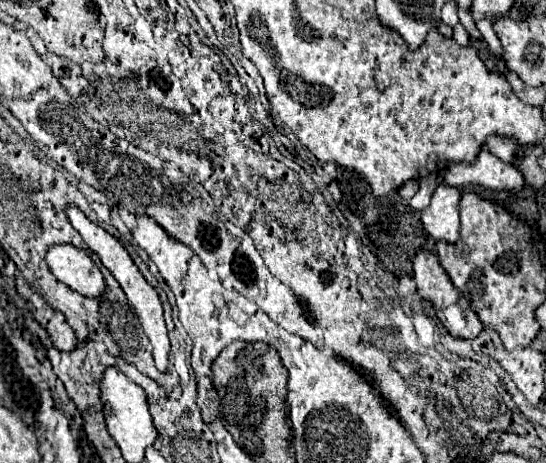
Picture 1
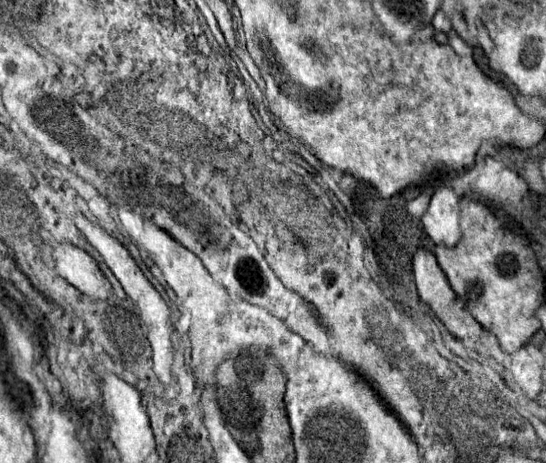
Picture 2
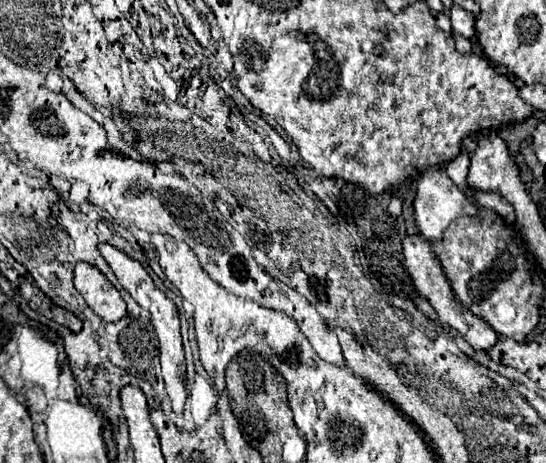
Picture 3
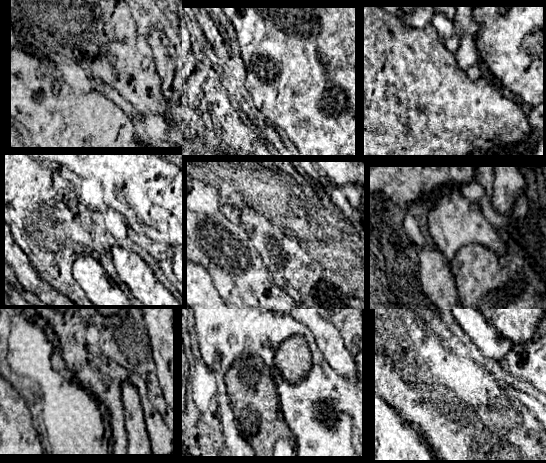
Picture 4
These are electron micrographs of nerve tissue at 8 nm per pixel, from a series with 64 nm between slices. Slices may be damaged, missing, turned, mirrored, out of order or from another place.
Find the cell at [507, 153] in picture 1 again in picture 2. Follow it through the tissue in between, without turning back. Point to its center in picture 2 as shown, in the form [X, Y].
[485, 151]

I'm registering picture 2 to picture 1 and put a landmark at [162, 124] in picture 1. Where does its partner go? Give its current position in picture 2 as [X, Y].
[164, 124]

